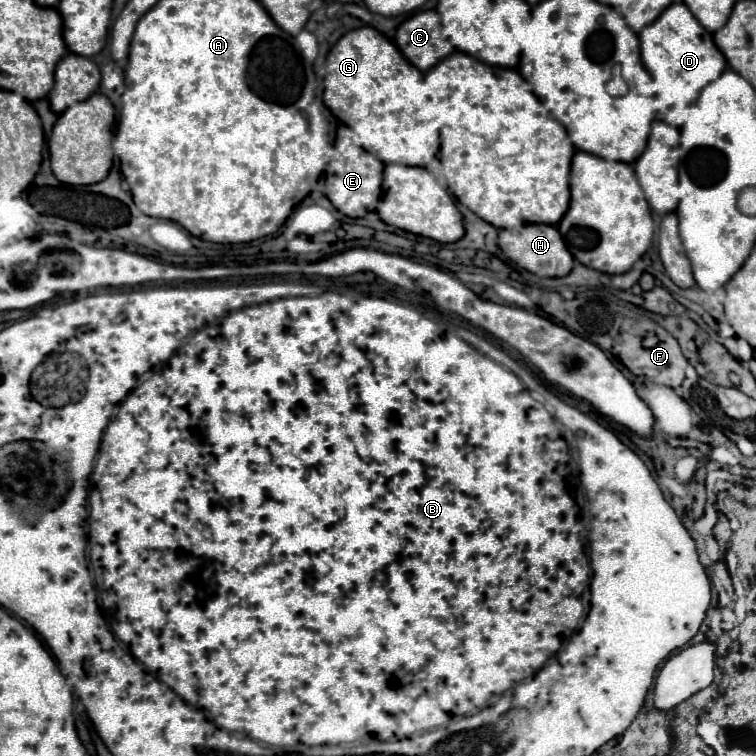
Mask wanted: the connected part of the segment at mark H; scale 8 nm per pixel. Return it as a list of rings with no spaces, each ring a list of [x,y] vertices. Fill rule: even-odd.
[[[524,225],[520,229],[502,229],[498,235],[498,245],[504,255],[520,269],[526,269],[538,277],[564,277],[570,273],[574,257],[564,245],[562,235],[554,225]]]

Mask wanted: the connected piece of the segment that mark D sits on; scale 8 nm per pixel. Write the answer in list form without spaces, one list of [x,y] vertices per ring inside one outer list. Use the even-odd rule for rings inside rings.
[[[684,3],[670,5],[660,19],[646,27],[640,35],[642,63],[652,75],[654,83],[668,89],[668,105],[688,105],[698,93],[708,87],[708,83],[720,79],[720,73],[730,69],[724,55],[720,55],[714,34],[704,31],[696,17],[684,7]],[[676,99],[676,101],[674,101]]]

